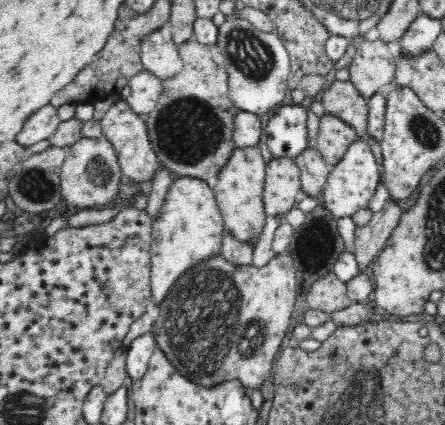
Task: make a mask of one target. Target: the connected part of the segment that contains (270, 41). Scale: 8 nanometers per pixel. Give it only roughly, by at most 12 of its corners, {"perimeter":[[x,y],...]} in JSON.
{"perimeter":[[231,18],[215,45],[237,110],[261,115],[290,90],[277,32]]}

